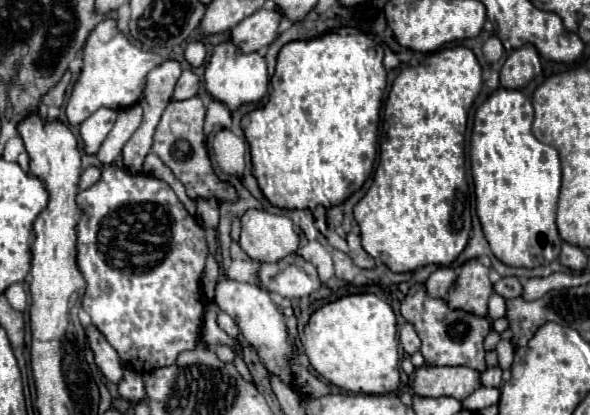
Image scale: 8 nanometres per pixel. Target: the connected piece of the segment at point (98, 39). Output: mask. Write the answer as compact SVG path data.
M116 20L100 22L88 36L84 44L84 68L80 78L76 80L70 100L66 104L68 122L80 124L84 122L94 110L108 106L108 108L126 108L134 106L142 94L146 74L158 66L162 58L154 52L144 52L142 48L128 42L128 38L118 30Z

